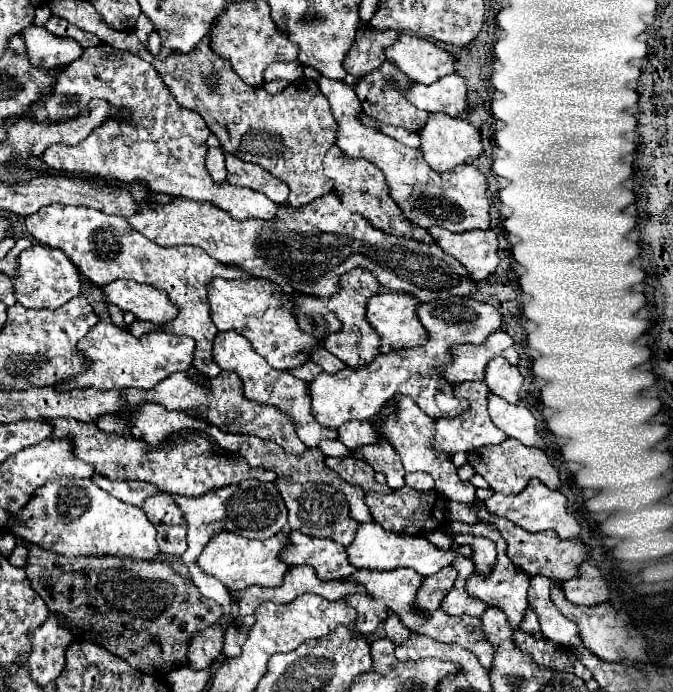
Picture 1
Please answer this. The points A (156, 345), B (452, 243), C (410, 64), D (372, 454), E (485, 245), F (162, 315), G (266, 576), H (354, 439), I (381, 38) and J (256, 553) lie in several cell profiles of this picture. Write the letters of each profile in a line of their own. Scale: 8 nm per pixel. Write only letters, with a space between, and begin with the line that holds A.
A
B E
C
D
F
G J
H
I

